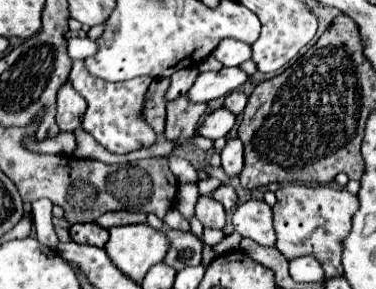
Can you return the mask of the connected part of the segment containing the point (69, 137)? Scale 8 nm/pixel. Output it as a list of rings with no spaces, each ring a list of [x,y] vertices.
[[[59,133],[53,139],[45,139],[45,141],[37,141],[35,137],[25,137],[25,147],[29,147],[29,151],[33,153],[47,153],[47,155],[71,155],[75,149],[75,139],[73,133]]]

